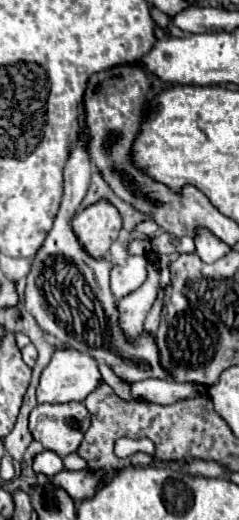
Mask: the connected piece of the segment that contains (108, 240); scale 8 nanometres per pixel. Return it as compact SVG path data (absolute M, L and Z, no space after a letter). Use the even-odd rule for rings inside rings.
M100 199L78 211L72 227L84 249L92 257L104 257L110 245L118 239L118 233L122 229L122 217L110 201Z

